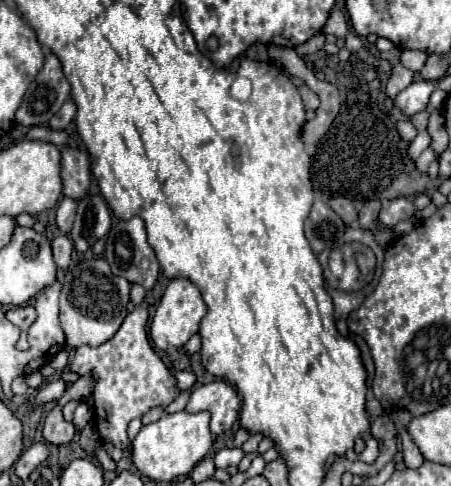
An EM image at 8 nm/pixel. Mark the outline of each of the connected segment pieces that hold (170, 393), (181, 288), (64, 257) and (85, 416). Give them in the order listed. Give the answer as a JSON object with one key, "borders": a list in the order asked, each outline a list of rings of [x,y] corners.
{"borders":[[[[141,304],[131,314],[127,314],[125,322],[111,340],[95,348],[87,344],[79,346],[69,362],[71,372],[77,372],[79,376],[93,376],[95,426],[99,436],[115,448],[125,448],[129,444],[127,424],[133,418],[141,418],[153,406],[169,406],[179,394],[175,376],[169,372],[165,362],[159,358],[159,354],[155,354],[149,344],[147,320],[147,304]]],[[[187,278],[171,280],[171,284],[167,286],[167,290],[155,310],[155,316],[151,320],[151,338],[153,338],[155,346],[159,350],[165,350],[167,346],[173,346],[173,348],[185,346],[187,340],[199,332],[199,322],[205,314],[207,314],[207,306],[205,306],[203,296],[197,290],[197,286]]],[[[55,236],[53,242],[53,258],[55,258],[55,264],[63,270],[67,270],[69,262],[71,262],[71,252],[73,252],[73,242],[69,236]]],[[[81,402],[81,404],[77,406],[75,414],[73,414],[73,424],[75,424],[75,428],[77,428],[77,430],[83,430],[83,428],[91,422],[91,416],[93,416],[91,406],[89,406],[87,402]]]]}

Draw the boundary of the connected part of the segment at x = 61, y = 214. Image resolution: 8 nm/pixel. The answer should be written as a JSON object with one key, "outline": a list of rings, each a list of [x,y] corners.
{"outline":[[[63,198],[59,208],[57,208],[57,226],[67,234],[73,228],[73,220],[75,220],[75,210],[77,210],[77,202],[71,198]]]}

